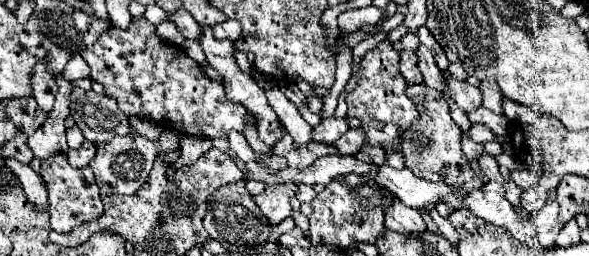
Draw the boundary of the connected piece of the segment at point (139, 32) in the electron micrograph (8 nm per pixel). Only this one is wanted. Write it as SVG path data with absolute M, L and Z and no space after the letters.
M136 17L130 29L126 31L116 29L116 27L106 29L98 37L98 41L90 45L90 49L84 49L80 55L92 69L90 79L100 83L106 95L116 99L118 109L128 117L132 115L150 117L154 123L158 123L160 127L168 131L178 131L178 133L186 133L194 137L208 137L208 139L226 139L228 131L232 129L244 131L244 121L248 117L248 111L242 105L232 103L224 93L224 85L208 79L202 67L194 59L190 59L180 47L164 43L154 33L154 25L148 23L144 17Z

